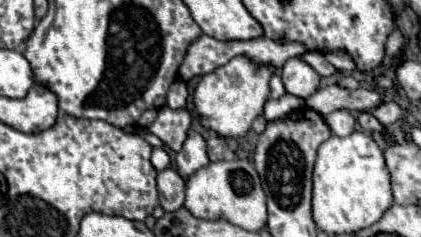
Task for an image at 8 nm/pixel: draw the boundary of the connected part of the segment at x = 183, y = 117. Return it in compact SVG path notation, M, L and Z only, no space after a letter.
M169 106L159 110L159 116L153 120L153 124L141 128L145 132L151 132L159 136L173 152L181 150L181 144L187 138L187 130L191 126L191 112L181 108L181 110L171 110Z

